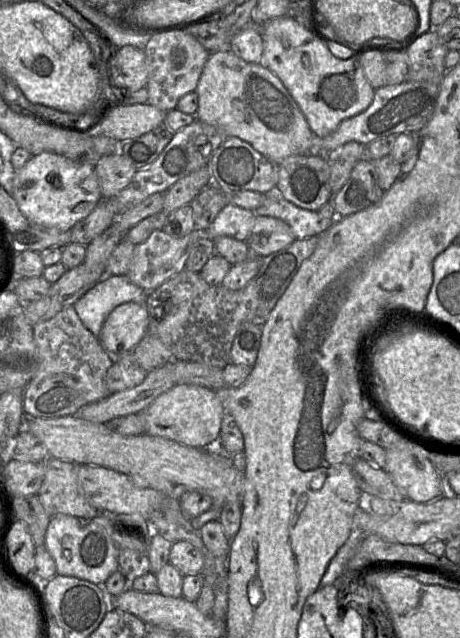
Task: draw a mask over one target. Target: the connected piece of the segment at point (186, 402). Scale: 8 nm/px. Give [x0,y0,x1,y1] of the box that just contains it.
[141,385,225,448]

